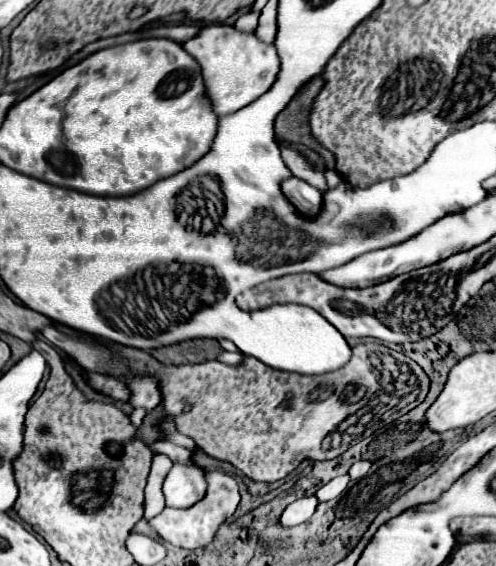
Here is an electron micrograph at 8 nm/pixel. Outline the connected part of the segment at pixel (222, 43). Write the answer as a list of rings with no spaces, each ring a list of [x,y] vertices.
[[[205,25],[197,33],[197,37],[183,43],[183,47],[193,53],[193,57],[201,65],[207,95],[211,99],[213,111],[219,117],[235,113],[259,99],[271,89],[277,79],[277,73],[281,71],[281,59],[273,43],[263,43],[255,33],[239,31],[233,25]]]

